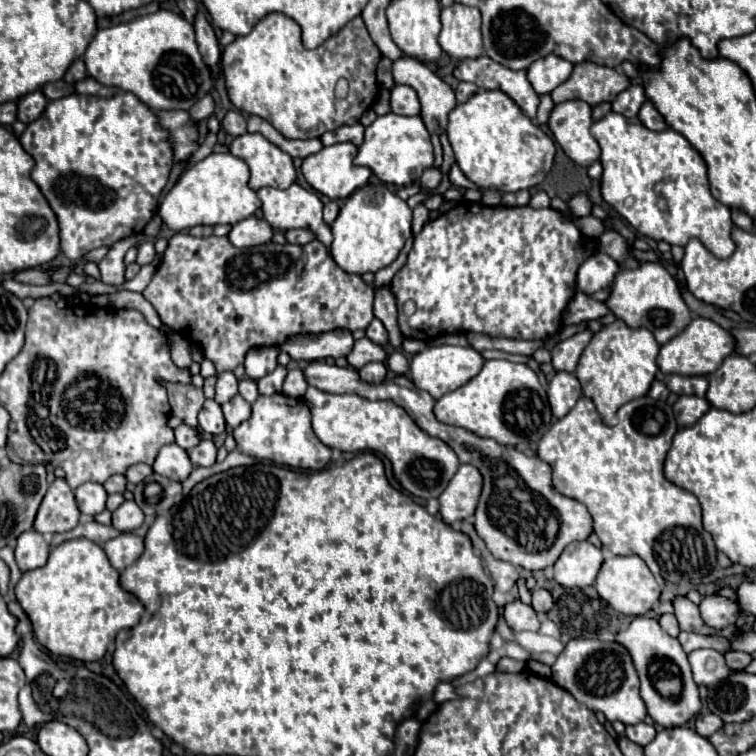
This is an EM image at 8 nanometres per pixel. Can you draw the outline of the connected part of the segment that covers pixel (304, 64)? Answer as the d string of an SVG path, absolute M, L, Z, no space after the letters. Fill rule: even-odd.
M270 13L264 19L260 19L248 35L240 35L230 45L224 47L222 69L228 97L238 111L266 119L286 139L312 139L320 137L326 131L334 131L344 123L346 125L358 123L360 115L374 105L378 95L376 65L380 59L382 53L370 39L362 17L354 17L338 31L338 35L326 39L314 51L308 51L302 47L298 23L282 13ZM340 77L346 77L350 83L348 97L342 101L338 101L334 95L334 85Z

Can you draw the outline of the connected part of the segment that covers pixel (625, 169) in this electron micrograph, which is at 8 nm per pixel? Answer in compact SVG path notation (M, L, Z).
M610 111L590 127L602 155L600 193L636 231L670 245L686 245L698 237L718 259L734 253L730 209L712 197L706 163L700 153L674 129L650 131L638 119Z

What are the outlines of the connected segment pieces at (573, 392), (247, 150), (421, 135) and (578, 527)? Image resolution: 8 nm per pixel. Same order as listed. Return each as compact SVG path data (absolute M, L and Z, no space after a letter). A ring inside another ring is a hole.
M558 371L548 385L548 401L556 417L564 417L582 395L580 383L572 373Z
M244 133L236 137L228 147L234 157L240 157L250 167L250 189L286 189L294 183L296 171L292 157L262 137L262 133Z
M396 113L376 117L376 121L370 127L366 127L364 143L358 147L358 155L356 155L354 163L372 169L372 173L380 181L392 183L396 187L404 187L404 185L418 181L422 171L434 163L430 133L426 131L422 117L418 117L418 115L404 117L404 115L396 115Z
M324 361L308 363L304 375L310 385L326 393L356 393L370 401L388 399L404 407L422 431L450 445L450 449L458 455L460 463L474 465L484 477L478 513L474 515L474 527L478 525L478 535L484 539L486 547L496 559L520 565L528 571L542 571L556 563L556 559L570 541L586 541L592 535L592 517L588 509L582 503L564 497L554 489L552 469L546 461L536 455L528 457L516 449L502 447L494 439L482 439L462 427L440 423L432 413L432 397L426 391L418 389L404 375L374 385L362 381L358 377L358 371L352 367L326 365Z

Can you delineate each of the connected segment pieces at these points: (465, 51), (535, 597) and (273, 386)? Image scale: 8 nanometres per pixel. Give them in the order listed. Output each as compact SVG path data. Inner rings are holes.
M454 3L440 13L440 47L454 59L478 59L484 53L480 33L480 11Z
M546 589L532 591L532 607L536 613L548 613L552 609L552 605L554 605L552 595Z
M278 365L278 369L274 369L272 373L268 373L268 375L262 377L262 379L258 379L256 383L258 383L258 391L260 391L260 395L280 393L286 375L288 375L288 369L282 367L282 365Z

